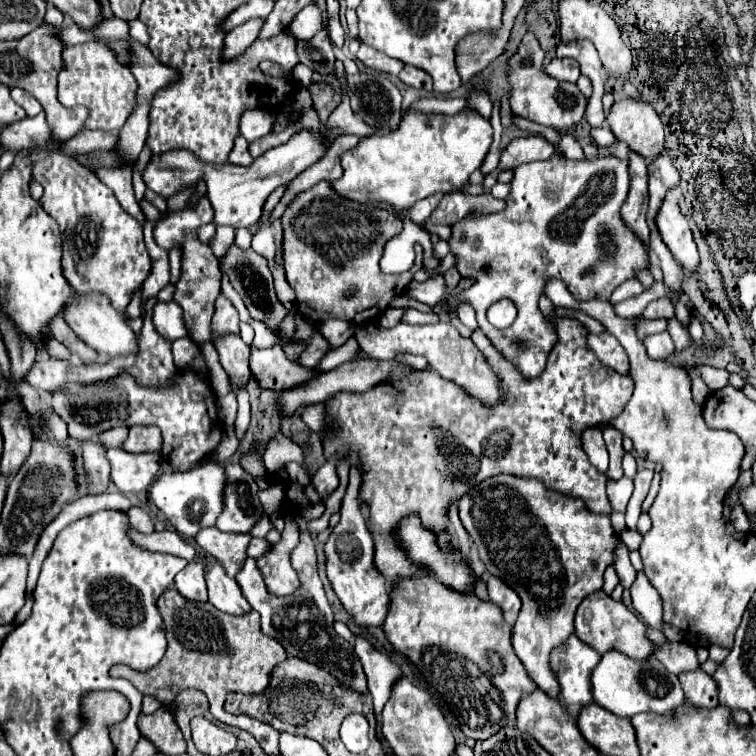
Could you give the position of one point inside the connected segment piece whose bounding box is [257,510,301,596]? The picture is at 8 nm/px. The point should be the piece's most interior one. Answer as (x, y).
(275, 565)

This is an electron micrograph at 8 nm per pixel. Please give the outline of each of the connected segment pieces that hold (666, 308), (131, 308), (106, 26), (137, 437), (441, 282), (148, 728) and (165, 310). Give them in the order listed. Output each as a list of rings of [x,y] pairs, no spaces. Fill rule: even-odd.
[[[659,298],[659,300],[655,300],[655,302],[651,302],[645,310],[643,310],[643,314],[641,314],[641,318],[649,318],[649,310],[651,310],[651,318],[665,318],[665,316],[675,316],[675,308],[673,308],[673,302],[669,300],[669,298]]]
[[[141,288],[135,290],[135,294],[133,294],[133,298],[131,298],[129,306],[127,306],[127,314],[131,318],[139,318],[141,316]]]
[[[113,18],[113,20],[103,22],[97,32],[103,34],[103,38],[119,40],[119,38],[123,38],[123,36],[129,36],[129,24],[123,22],[123,20],[119,20],[119,18]]]
[[[131,426],[129,438],[123,444],[127,452],[159,452],[161,450],[161,432],[153,426]]]
[[[435,276],[435,278],[429,278],[427,282],[413,282],[409,284],[407,288],[409,296],[413,296],[415,300],[421,300],[429,306],[435,306],[439,300],[445,298],[447,295],[447,288],[445,288],[445,278],[443,276]]]
[[[159,708],[153,714],[141,714],[141,718],[137,720],[137,728],[141,736],[153,742],[153,746],[161,754],[180,755],[186,752],[183,734],[165,708]]]
[[[174,301],[159,302],[153,312],[155,328],[161,336],[165,336],[169,342],[175,342],[177,338],[185,338],[187,330],[183,319],[183,310]]]

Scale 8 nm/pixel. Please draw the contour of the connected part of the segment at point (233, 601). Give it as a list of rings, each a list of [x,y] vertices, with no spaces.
[[[215,564],[207,572],[207,588],[209,588],[209,602],[231,616],[243,616],[251,612],[249,602],[245,600],[239,584],[235,578],[229,578],[221,564]]]

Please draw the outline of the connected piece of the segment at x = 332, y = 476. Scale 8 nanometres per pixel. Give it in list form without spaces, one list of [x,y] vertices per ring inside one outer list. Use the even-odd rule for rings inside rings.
[[[325,462],[317,474],[313,476],[311,484],[315,486],[315,490],[321,494],[321,498],[327,498],[327,494],[331,494],[337,486],[339,486],[339,476],[335,472],[335,464],[333,462]]]

